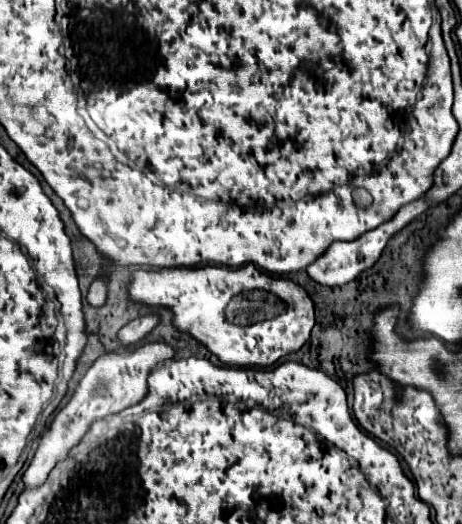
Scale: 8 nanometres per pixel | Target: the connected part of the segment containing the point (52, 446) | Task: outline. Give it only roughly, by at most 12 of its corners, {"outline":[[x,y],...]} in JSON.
{"outline":[[175,347],[101,355],[55,415],[23,475],[45,483],[91,423],[147,395]]}

